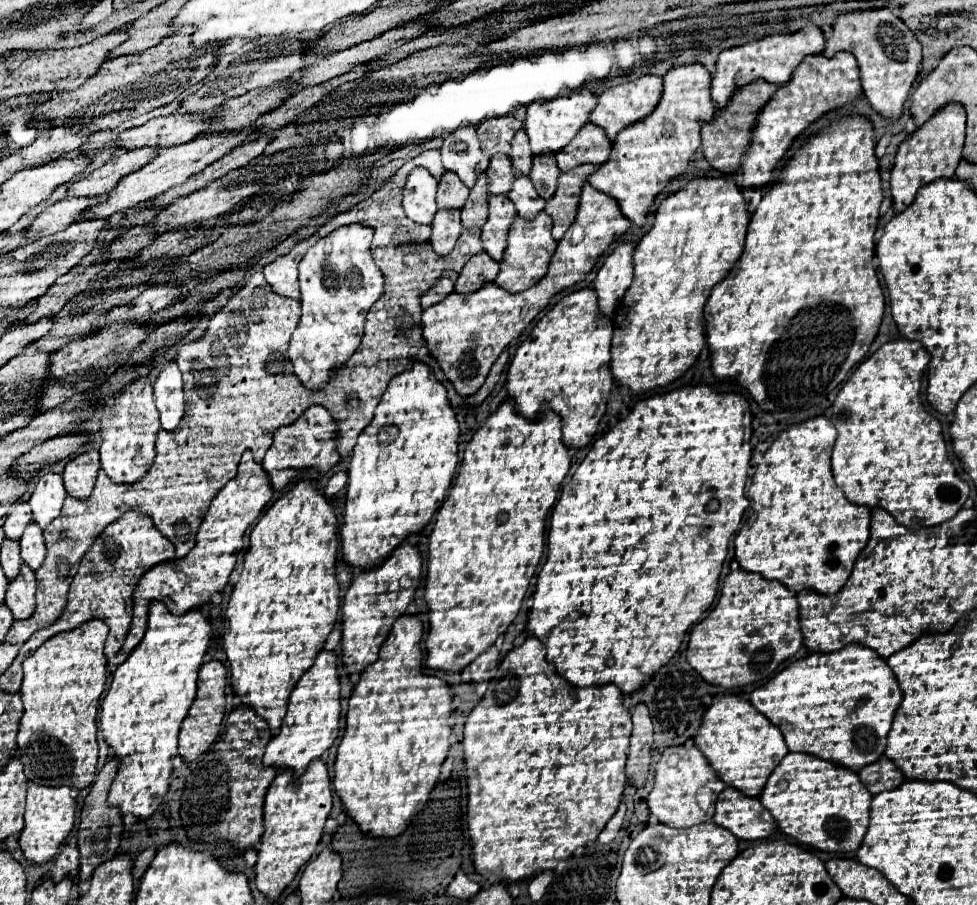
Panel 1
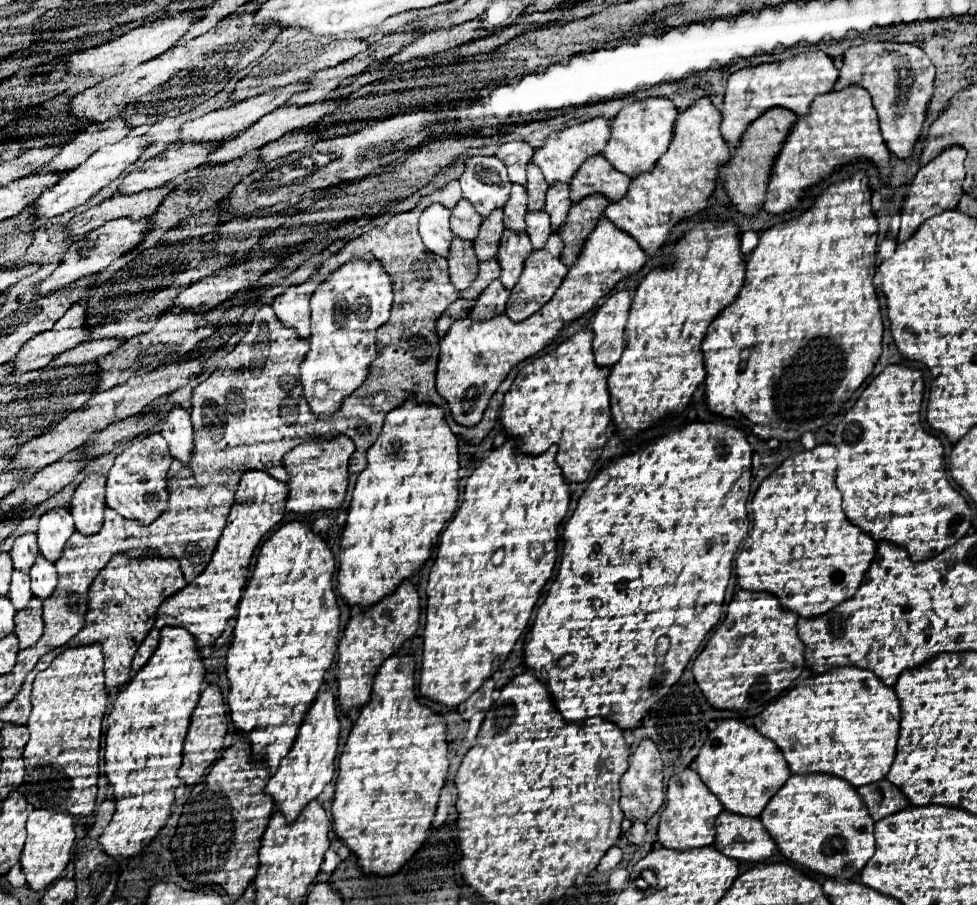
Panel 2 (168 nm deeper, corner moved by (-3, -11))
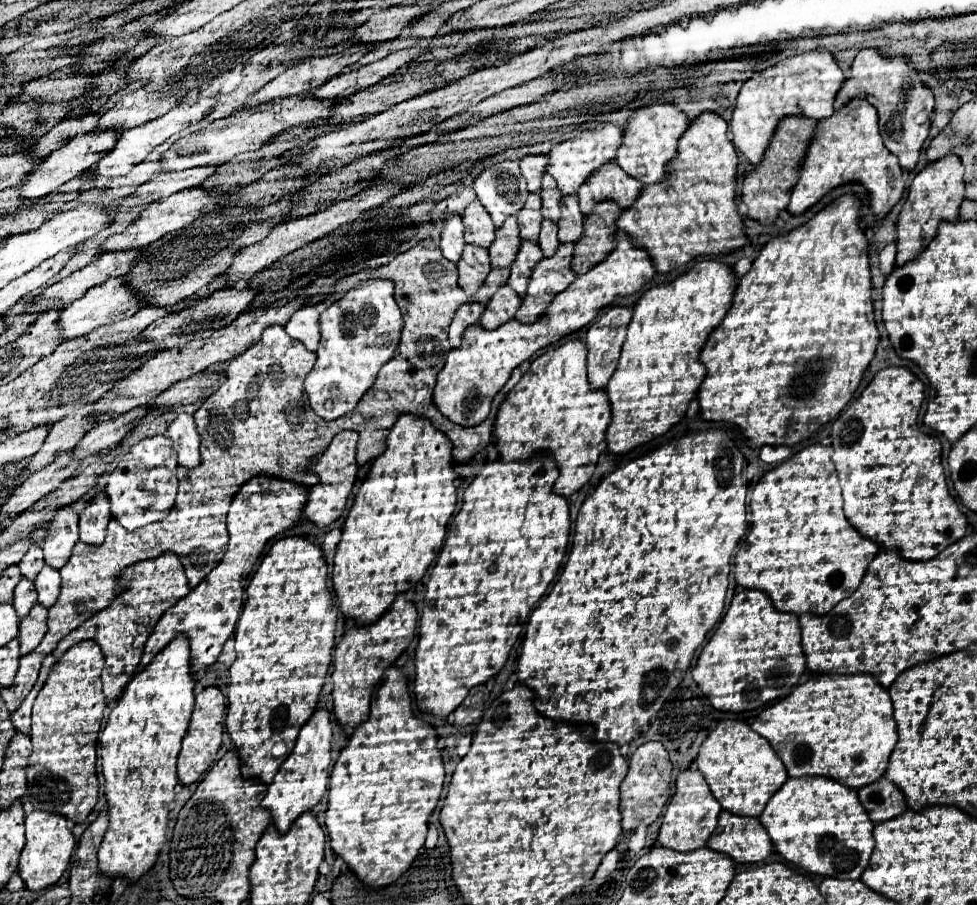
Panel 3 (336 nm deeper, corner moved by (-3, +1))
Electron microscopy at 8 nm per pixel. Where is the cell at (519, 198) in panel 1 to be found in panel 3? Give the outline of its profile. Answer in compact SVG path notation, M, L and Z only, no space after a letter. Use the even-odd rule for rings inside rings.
M543 221L541 235L539 235L539 247L543 249L545 257L555 255L557 247L559 247L559 239L557 239L557 225L555 225L555 223L547 223L547 221Z

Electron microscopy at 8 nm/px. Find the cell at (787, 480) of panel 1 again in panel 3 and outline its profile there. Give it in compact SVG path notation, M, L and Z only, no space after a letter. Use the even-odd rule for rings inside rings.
M811 445L789 461L783 461L761 477L748 505L749 529L737 547L735 581L745 589L765 591L775 609L783 613L829 613L841 599L849 597L859 587L871 559L879 553L879 547L861 537L843 515L843 499L831 453L831 447Z

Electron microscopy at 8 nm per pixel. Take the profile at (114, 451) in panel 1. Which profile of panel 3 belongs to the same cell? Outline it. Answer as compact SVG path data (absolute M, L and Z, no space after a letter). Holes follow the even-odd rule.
M157 435L157 437L149 437L137 445L131 447L129 453L123 455L123 459L119 461L119 465L115 467L113 473L109 473L107 485L105 485L105 493L109 497L111 503L111 517L119 521L121 527L125 527L127 531L135 531L147 523L153 521L163 521L169 513L169 509L175 503L175 495L177 495L177 455L173 449L173 443L169 437Z

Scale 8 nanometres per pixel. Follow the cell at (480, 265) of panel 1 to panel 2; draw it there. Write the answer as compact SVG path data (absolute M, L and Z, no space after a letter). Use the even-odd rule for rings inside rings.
M493 279L475 299L475 307L469 311L469 317L471 319L491 319L491 315L503 313L507 295L509 291L499 283L499 279Z

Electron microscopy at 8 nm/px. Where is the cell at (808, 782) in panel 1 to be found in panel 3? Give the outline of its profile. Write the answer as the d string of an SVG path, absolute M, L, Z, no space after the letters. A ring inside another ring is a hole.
M787 779L769 799L759 821L767 829L775 851L813 875L859 879L875 847L873 823L859 803L857 791L831 779Z

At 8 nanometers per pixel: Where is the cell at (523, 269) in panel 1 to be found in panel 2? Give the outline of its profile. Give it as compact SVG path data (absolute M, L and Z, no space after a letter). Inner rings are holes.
M551 233L547 243L545 243L545 247L531 251L529 257L525 259L523 273L521 273L517 285L511 289L511 295L509 295L509 301L507 301L507 309L505 309L507 315L513 321L523 321L529 315L533 315L535 311L539 311L551 299L551 295L557 291L559 281L563 281L563 275L567 273L567 265L563 265L559 261L559 251L561 249L563 249L563 241L559 239L557 233Z

